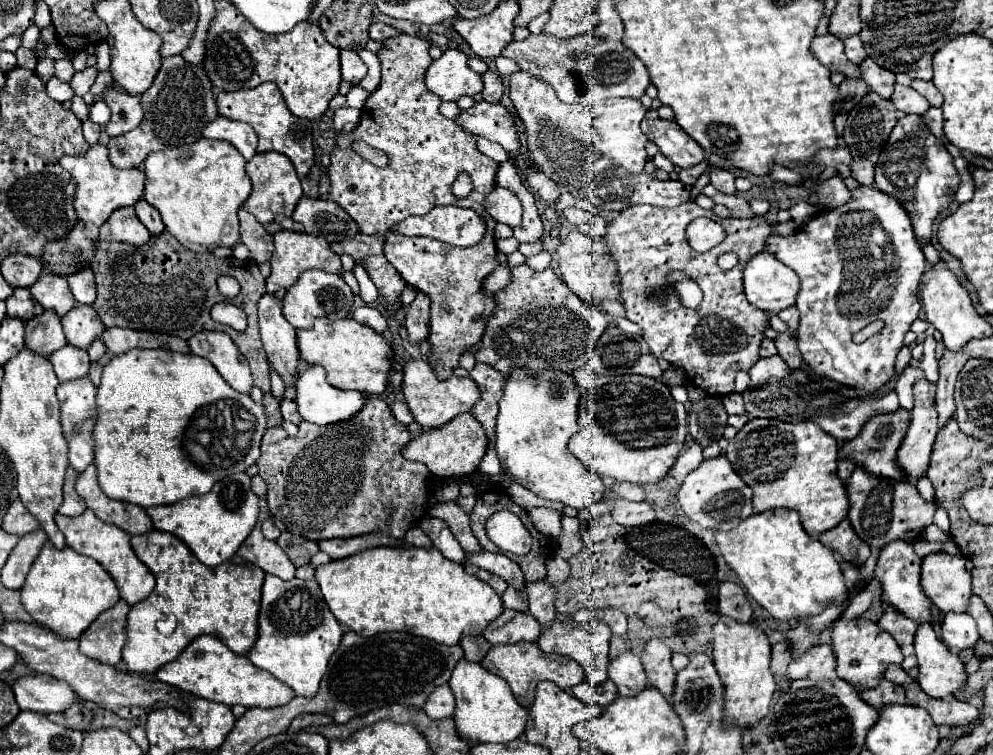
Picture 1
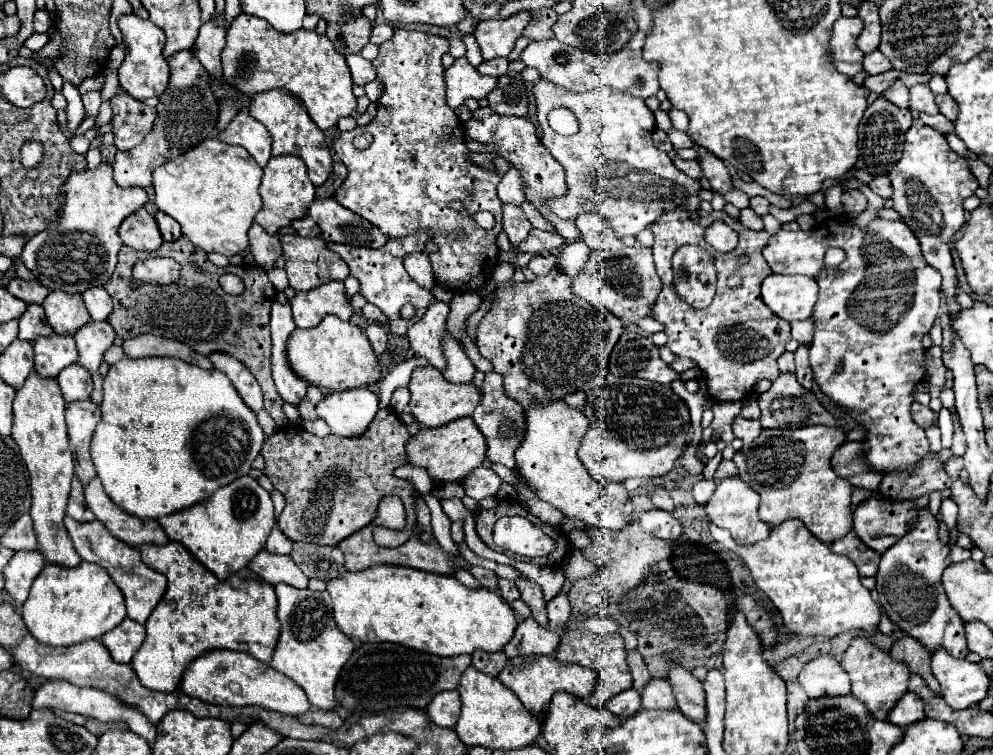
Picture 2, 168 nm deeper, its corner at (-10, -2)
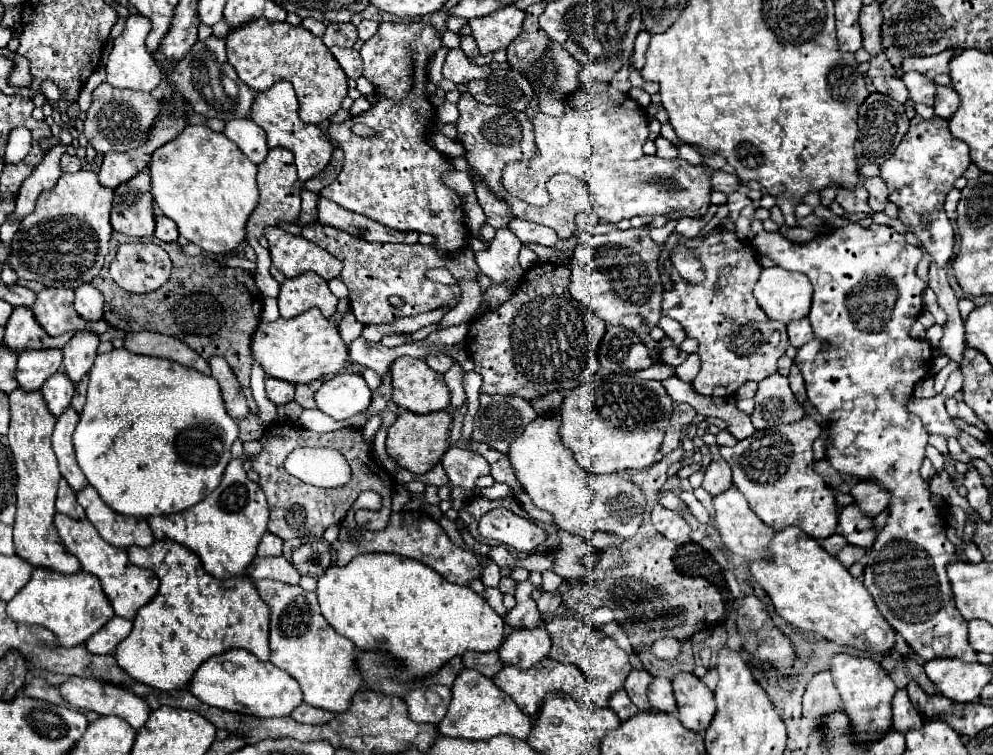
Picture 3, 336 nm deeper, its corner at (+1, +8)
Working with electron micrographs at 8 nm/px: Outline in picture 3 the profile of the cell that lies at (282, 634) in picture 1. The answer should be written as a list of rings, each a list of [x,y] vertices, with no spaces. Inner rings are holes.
[[[273,579],[255,581],[259,595],[271,607],[271,663],[297,679],[303,691],[303,701],[333,713],[349,707],[351,697],[361,687],[361,677],[353,669],[355,643],[335,633],[319,611],[315,591],[305,591],[299,585],[285,585]]]

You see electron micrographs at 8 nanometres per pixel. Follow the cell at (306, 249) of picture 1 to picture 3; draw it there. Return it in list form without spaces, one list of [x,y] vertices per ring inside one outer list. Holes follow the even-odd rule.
[[[267,227],[265,237],[269,241],[273,265],[285,277],[299,277],[305,271],[313,271],[329,281],[341,273],[343,263],[339,259],[301,235],[291,235],[279,227]]]

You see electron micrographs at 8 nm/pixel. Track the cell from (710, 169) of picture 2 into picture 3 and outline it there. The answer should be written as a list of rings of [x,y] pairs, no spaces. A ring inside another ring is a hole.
[[[717,169],[717,171],[713,171],[713,175],[711,175],[711,185],[713,185],[713,189],[715,189],[715,191],[731,193],[731,191],[735,191],[735,189],[737,189],[739,181],[737,181],[737,177],[735,177],[735,175],[729,175],[729,173],[725,173],[725,171]]]

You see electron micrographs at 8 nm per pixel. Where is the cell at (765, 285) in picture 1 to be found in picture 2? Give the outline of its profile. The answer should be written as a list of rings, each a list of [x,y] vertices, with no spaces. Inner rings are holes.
[[[768,275],[762,283],[764,303],[786,321],[812,317],[818,299],[818,283],[804,275]]]

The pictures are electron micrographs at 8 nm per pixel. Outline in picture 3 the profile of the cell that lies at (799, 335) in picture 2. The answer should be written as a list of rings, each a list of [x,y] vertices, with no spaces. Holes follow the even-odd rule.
[[[799,319],[799,321],[791,321],[787,325],[787,333],[789,333],[789,343],[793,347],[801,347],[805,343],[809,343],[809,339],[813,339],[813,333],[811,333],[811,325],[807,319]]]

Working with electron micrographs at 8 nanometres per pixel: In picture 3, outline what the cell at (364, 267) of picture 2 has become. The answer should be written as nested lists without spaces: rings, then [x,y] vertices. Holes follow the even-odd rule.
[[[309,223],[303,227],[301,235],[313,243],[317,243],[321,249],[329,251],[333,257],[337,257],[343,263],[341,279],[349,287],[349,301],[351,301],[351,311],[355,313],[357,321],[363,325],[369,323],[391,323],[399,317],[411,317],[419,315],[425,311],[433,311],[437,307],[445,305],[457,305],[461,289],[459,285],[441,285],[431,281],[425,273],[429,269],[437,267],[447,267],[455,279],[471,279],[479,275],[479,267],[475,263],[473,251],[463,249],[453,261],[441,261],[437,251],[431,245],[421,245],[421,243],[369,243],[361,241],[359,237],[353,237],[345,231]],[[391,295],[399,295],[405,299],[405,305],[401,309],[391,309],[387,299]]]

